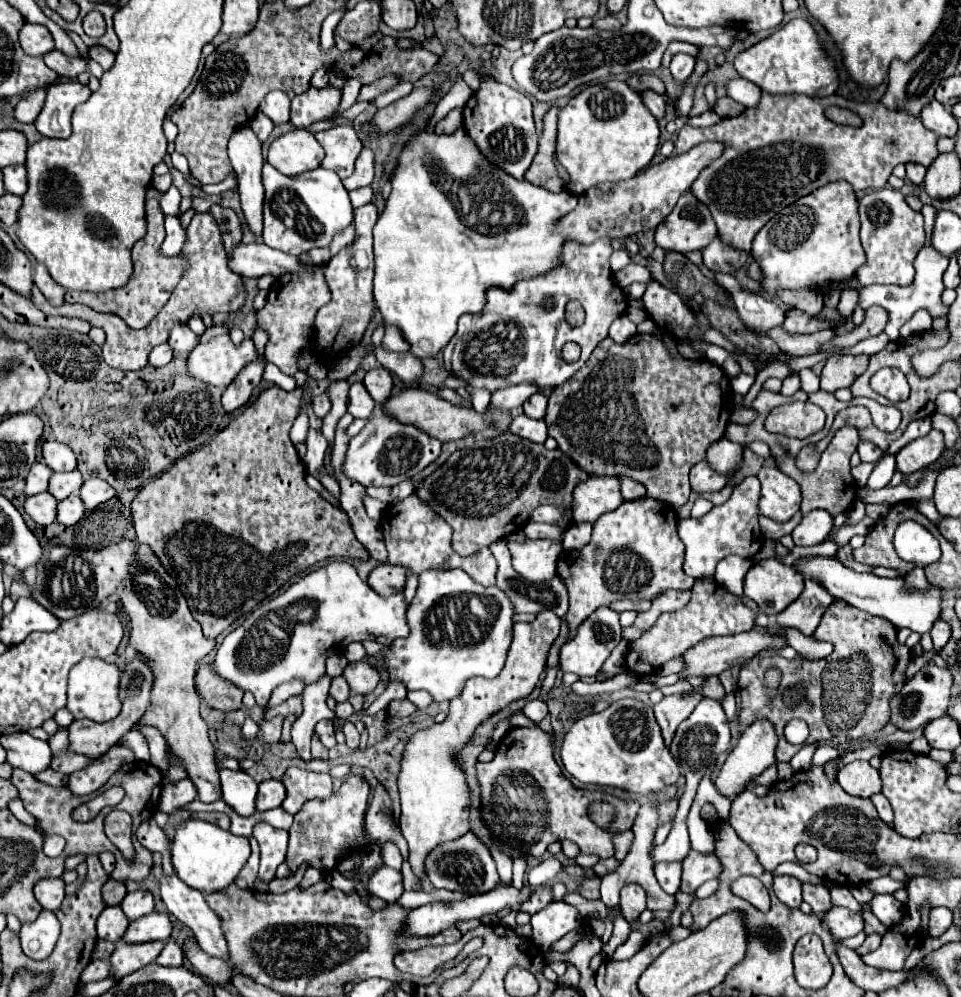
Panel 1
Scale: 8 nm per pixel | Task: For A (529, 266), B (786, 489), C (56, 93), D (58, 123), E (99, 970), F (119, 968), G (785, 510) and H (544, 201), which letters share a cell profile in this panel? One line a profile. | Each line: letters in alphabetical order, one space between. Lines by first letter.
A H
B G
C D
E
F

